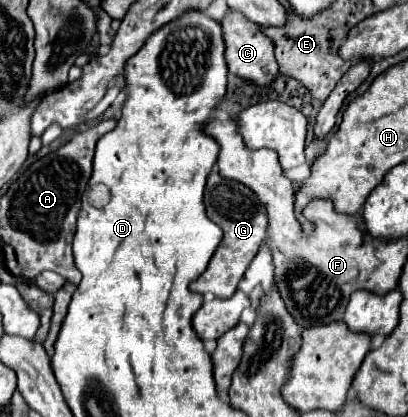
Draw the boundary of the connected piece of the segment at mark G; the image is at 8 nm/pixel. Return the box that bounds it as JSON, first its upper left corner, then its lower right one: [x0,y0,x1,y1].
[191,169,269,299]

